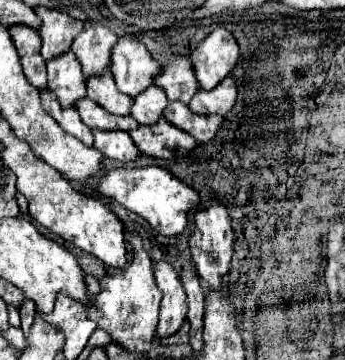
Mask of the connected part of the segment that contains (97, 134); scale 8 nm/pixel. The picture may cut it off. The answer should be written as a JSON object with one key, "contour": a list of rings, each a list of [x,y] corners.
{"contour":[[[92,129],[94,135],[94,147],[116,161],[132,161],[140,155],[138,147],[134,147],[134,141],[126,131],[100,131]]]}

